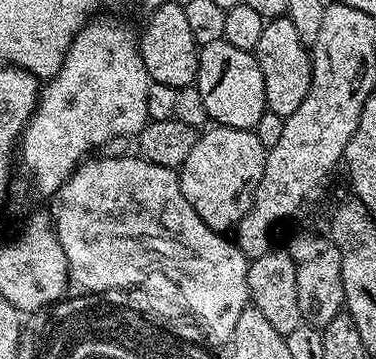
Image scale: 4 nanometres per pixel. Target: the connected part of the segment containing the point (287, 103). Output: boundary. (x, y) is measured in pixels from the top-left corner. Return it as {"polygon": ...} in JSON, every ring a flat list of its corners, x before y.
{"polygon":[[286,16,264,21,261,40,253,53,259,59,261,76,265,80,267,109,282,118,293,116,311,87,311,55,301,36,297,36,297,28,293,28]]}

